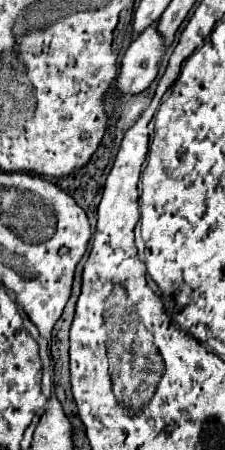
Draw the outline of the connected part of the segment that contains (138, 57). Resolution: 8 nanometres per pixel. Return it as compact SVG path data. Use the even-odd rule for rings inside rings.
M154 21L128 47L122 59L116 87L122 93L132 93L132 95L142 93L156 79L164 53L166 53L164 37L160 37L158 21Z

